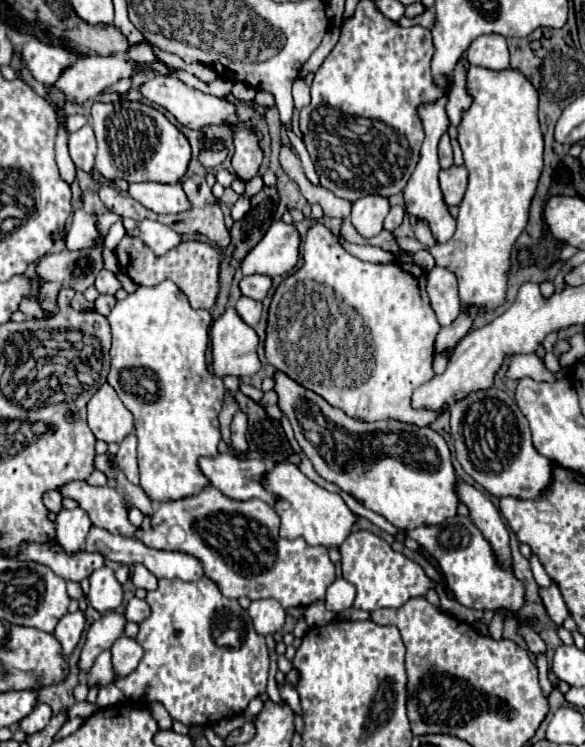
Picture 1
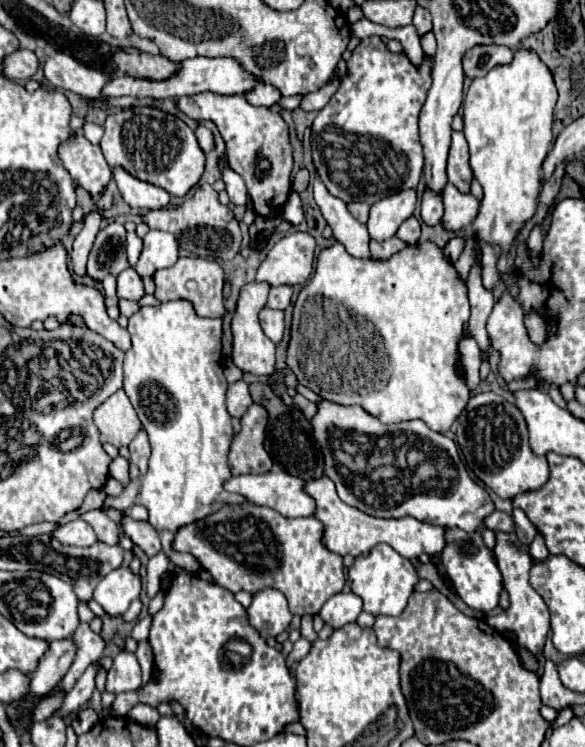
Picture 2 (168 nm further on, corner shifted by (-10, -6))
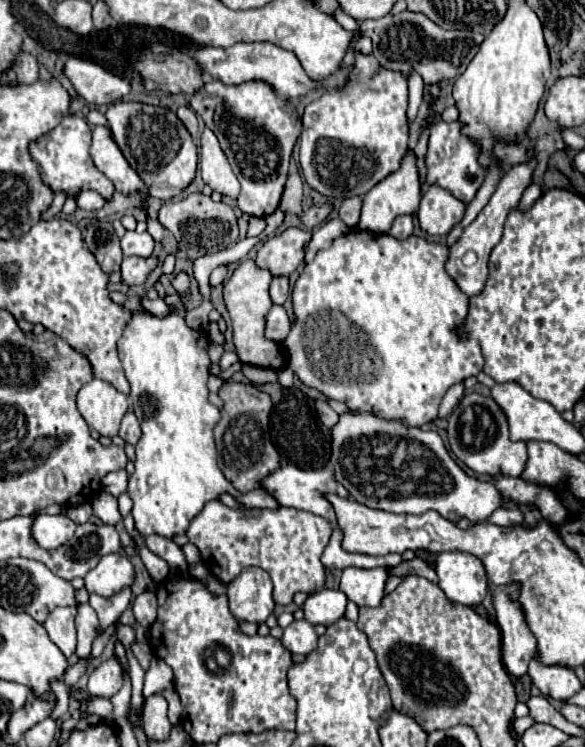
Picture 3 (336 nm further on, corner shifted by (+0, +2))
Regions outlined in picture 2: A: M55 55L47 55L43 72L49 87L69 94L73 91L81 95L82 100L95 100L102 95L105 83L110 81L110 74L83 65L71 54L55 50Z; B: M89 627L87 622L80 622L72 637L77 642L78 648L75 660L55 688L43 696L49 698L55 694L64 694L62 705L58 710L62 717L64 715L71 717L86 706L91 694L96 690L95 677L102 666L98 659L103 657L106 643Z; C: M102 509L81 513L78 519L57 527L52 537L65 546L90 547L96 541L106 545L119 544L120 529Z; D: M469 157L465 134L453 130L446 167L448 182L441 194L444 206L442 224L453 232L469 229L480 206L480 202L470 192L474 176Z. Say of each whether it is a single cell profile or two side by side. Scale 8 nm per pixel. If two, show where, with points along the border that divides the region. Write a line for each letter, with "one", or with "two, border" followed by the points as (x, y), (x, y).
A: one
B: two, border (98, 660), (95, 660), (80, 675), (70, 690), (64, 694)
C: two, border (79, 518), (84, 520), (94, 530), (97, 540)
D: two, border (448, 182), (464, 192), (470, 192)

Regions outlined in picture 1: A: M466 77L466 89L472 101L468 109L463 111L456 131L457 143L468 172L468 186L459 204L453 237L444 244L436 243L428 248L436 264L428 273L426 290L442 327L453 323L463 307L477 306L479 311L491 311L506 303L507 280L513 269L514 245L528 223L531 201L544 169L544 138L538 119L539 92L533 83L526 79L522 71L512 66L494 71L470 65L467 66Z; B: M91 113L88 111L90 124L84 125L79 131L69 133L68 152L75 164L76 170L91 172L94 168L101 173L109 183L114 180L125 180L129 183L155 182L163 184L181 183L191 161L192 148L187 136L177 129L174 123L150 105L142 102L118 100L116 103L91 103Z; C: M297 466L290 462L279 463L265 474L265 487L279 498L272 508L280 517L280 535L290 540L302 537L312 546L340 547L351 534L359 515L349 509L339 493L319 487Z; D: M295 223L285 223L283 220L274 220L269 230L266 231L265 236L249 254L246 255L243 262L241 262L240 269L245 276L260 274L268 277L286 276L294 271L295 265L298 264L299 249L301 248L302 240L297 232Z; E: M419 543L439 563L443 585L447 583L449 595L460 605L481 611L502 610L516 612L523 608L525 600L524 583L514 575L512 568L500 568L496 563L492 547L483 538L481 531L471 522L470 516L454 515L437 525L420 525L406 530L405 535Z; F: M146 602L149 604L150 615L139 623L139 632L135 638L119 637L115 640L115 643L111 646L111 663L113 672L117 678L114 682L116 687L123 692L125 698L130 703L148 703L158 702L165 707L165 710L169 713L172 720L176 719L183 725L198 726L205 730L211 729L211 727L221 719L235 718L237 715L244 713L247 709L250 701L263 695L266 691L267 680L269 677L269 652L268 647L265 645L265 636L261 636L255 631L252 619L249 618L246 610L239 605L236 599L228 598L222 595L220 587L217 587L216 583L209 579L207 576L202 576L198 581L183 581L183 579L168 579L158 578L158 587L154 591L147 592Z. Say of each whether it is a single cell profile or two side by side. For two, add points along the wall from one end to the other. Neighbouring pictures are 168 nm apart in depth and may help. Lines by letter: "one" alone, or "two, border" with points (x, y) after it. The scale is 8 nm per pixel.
A: two, border (435, 264), (448, 268), (453, 273), (457, 282), (457, 294), (463, 306)
B: two, border (90, 123), (97, 148), (93, 163), (94, 167)
C: one
D: one
E: one
F: two, border (135, 638), (142, 649), (142, 657), (128, 674), (117, 679)

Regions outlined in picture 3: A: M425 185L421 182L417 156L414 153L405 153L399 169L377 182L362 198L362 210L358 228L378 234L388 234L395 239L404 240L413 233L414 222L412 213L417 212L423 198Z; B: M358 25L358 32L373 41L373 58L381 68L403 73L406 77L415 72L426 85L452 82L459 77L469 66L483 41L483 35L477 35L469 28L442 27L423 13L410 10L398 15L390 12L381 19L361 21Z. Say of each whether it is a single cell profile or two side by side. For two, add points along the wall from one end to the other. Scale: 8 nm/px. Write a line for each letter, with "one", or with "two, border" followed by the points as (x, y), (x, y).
A: two, border (410, 215), (400, 214), (393, 221), (388, 234)
B: one

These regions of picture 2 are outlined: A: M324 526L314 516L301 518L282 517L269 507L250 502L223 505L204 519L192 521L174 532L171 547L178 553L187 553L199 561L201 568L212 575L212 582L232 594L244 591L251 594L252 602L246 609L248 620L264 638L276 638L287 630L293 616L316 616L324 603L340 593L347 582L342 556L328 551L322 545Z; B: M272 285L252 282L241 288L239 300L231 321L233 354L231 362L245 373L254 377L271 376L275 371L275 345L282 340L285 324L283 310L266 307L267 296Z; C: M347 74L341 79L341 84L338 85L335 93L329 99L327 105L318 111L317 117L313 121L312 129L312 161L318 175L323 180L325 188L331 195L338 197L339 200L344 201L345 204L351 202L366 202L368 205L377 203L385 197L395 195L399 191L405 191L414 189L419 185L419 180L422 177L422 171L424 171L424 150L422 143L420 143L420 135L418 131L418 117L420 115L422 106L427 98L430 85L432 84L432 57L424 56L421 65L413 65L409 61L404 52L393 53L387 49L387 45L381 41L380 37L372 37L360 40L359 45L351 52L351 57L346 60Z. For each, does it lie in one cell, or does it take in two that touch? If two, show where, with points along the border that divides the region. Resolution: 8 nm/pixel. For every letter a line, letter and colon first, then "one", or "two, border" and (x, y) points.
A: two, border (252, 596), (263, 588), (276, 588), (286, 599), (288, 610), (293, 615)
B: two, border (265, 307), (257, 314), (259, 324), (262, 330), (276, 343)
C: one

